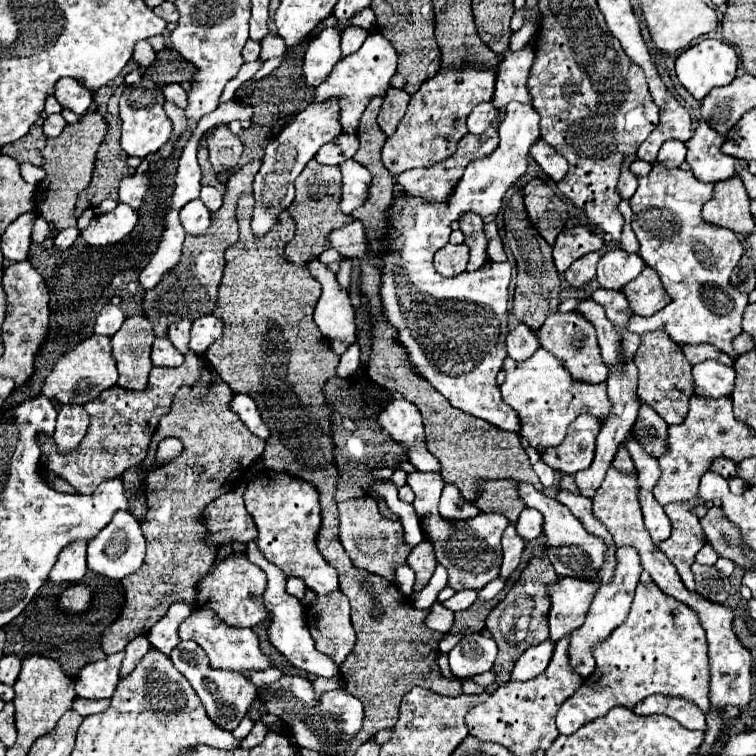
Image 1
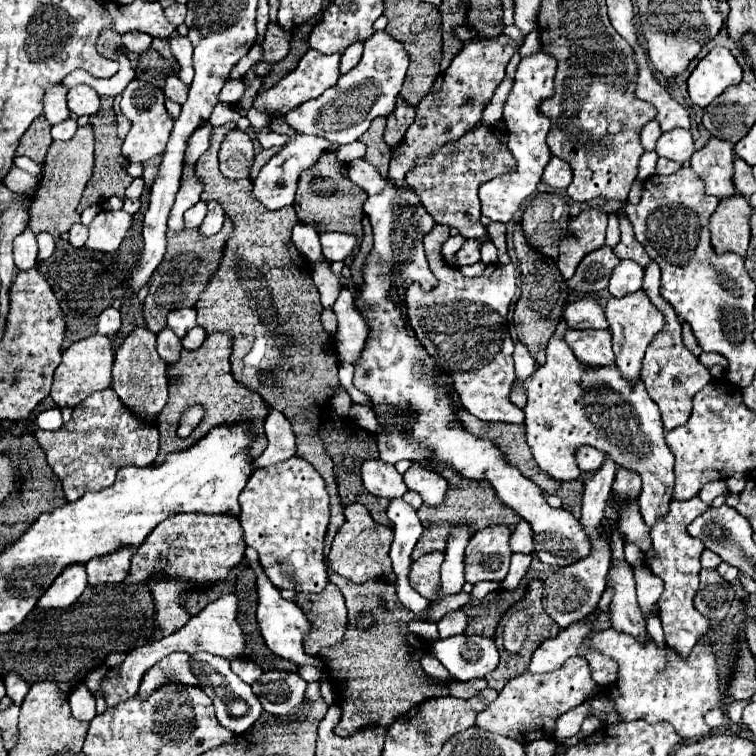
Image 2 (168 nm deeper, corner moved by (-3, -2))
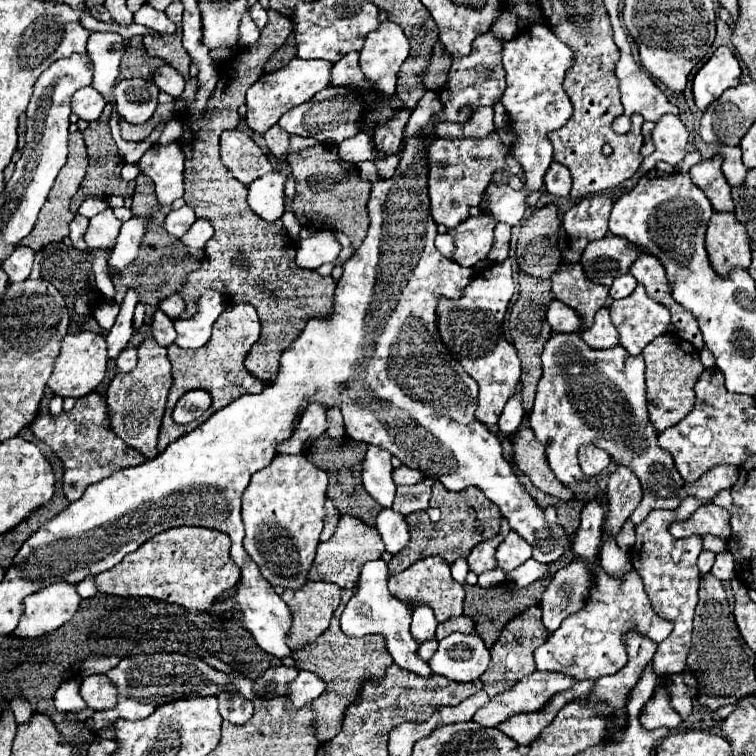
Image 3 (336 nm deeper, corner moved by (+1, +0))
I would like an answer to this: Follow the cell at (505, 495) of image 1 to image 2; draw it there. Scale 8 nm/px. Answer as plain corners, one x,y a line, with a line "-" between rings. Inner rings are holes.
462,480
462,484
458,486
448,486
448,492
444,496
444,502
438,504
438,506
428,506
424,504
420,510
418,510
418,516
420,516
420,522
424,526
424,534
420,536
414,552
412,552
412,560
418,560
420,556
424,554
430,554
430,552
444,552
446,550
446,540
452,532
454,526
458,524
468,524
470,526
470,532
476,534
478,530
486,528
486,526
494,526
494,524
504,524
504,526
516,526
520,522
518,514
512,512
510,508
506,508
494,488
490,484
486,484
484,480
482,482
472,482
472,480

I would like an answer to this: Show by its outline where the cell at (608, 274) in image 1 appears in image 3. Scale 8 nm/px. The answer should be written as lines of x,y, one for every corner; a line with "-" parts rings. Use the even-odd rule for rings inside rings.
630,272
624,274
624,276
618,276
618,278
614,278
614,282
610,286
610,296
612,298
626,298
628,294
632,294
636,284
638,282
636,282
636,278

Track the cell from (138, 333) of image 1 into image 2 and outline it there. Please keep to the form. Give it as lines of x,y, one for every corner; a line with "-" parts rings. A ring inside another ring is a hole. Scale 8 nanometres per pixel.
136,328
130,336
124,338
124,344
116,352
112,368
112,390
118,394
120,402
140,420
156,422
158,414
168,400
168,378
166,362
156,352
156,334
148,328

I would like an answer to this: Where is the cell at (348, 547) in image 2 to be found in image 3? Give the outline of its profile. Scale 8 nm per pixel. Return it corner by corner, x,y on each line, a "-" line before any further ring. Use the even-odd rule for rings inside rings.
344,514
338,522
336,532
328,542
322,542
316,552
314,566
310,568
310,580
332,582
340,588
354,588
360,578
360,570
368,560
378,560
384,554
384,542
374,526
368,526
356,516

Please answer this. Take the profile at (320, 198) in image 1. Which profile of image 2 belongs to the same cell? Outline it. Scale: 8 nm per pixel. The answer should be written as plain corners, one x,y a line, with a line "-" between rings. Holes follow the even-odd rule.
322,152
320,160
302,172
300,182
298,182
298,192
296,192
296,202
292,204
298,220
316,228
318,234
322,232
346,232
362,240
364,230
362,230
362,218
364,210
362,204
366,202
366,192
358,188
350,178
348,178
348,164
338,162
334,152

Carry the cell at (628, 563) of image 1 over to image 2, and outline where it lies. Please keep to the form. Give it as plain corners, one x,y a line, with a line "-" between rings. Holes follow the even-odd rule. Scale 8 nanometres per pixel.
626,544
624,554
626,554
626,560
630,562
630,566
642,566
642,564
644,564
644,556
642,556
642,552
640,552
638,546

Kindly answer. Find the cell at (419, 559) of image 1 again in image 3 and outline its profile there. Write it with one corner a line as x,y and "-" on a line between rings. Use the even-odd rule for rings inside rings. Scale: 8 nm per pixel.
428,556
424,560
414,562
410,568
406,568
404,572
392,576
388,580
388,588
390,592
402,600
416,600
416,602
424,602
428,606
432,606
434,616
438,622
448,620
452,616
460,616
462,614
462,600
464,600
464,588
462,584
454,582
454,578
450,576
450,566
446,566
446,562
440,556

